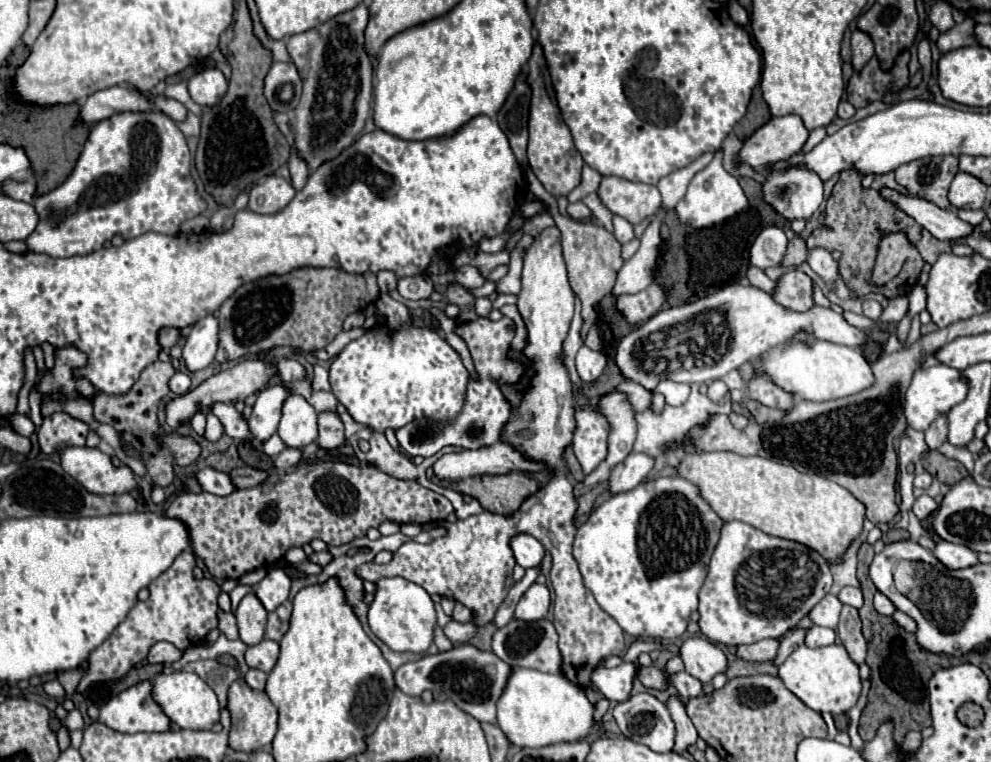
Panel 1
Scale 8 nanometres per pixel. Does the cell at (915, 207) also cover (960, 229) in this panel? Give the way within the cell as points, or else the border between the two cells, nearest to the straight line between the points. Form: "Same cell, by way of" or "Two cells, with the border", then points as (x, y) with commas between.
Same cell, by way of (937, 221)

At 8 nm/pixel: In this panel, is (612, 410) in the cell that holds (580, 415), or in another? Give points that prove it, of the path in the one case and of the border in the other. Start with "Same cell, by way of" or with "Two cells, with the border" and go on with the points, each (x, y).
Two cells, with the border (586, 475), (591, 474), (599, 466), (607, 457), (608, 452), (609, 423), (597, 410), (597, 398)

